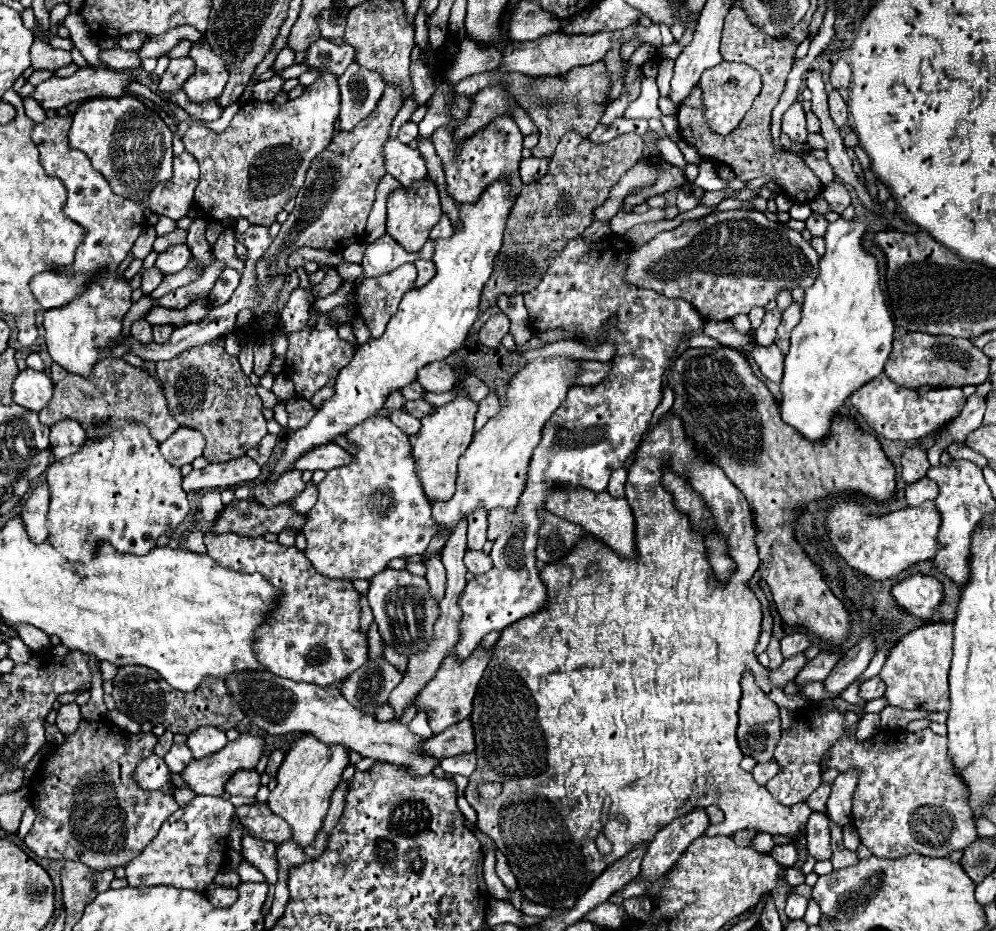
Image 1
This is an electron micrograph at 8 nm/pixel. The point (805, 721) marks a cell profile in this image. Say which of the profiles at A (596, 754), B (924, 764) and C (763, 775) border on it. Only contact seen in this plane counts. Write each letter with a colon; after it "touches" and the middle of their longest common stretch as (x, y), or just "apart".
A: touches (778, 801)
B: touches (830, 747)
C: touches (776, 773)

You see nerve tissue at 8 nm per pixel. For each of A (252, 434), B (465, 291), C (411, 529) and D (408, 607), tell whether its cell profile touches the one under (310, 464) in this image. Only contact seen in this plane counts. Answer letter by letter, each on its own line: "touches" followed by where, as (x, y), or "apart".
A: apart
B: touches (312, 450)
C: touches (342, 465)
D: apart

